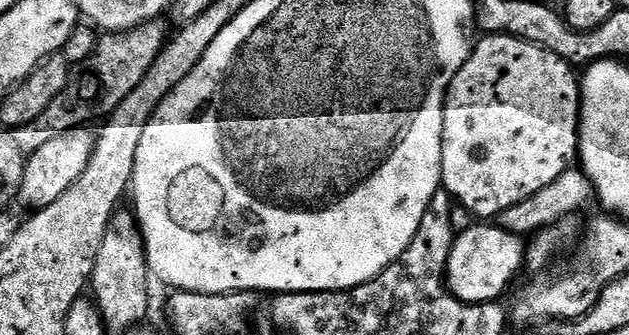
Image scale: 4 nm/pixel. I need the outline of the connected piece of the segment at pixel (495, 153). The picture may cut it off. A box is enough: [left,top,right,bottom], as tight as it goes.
[442,35,582,218]

